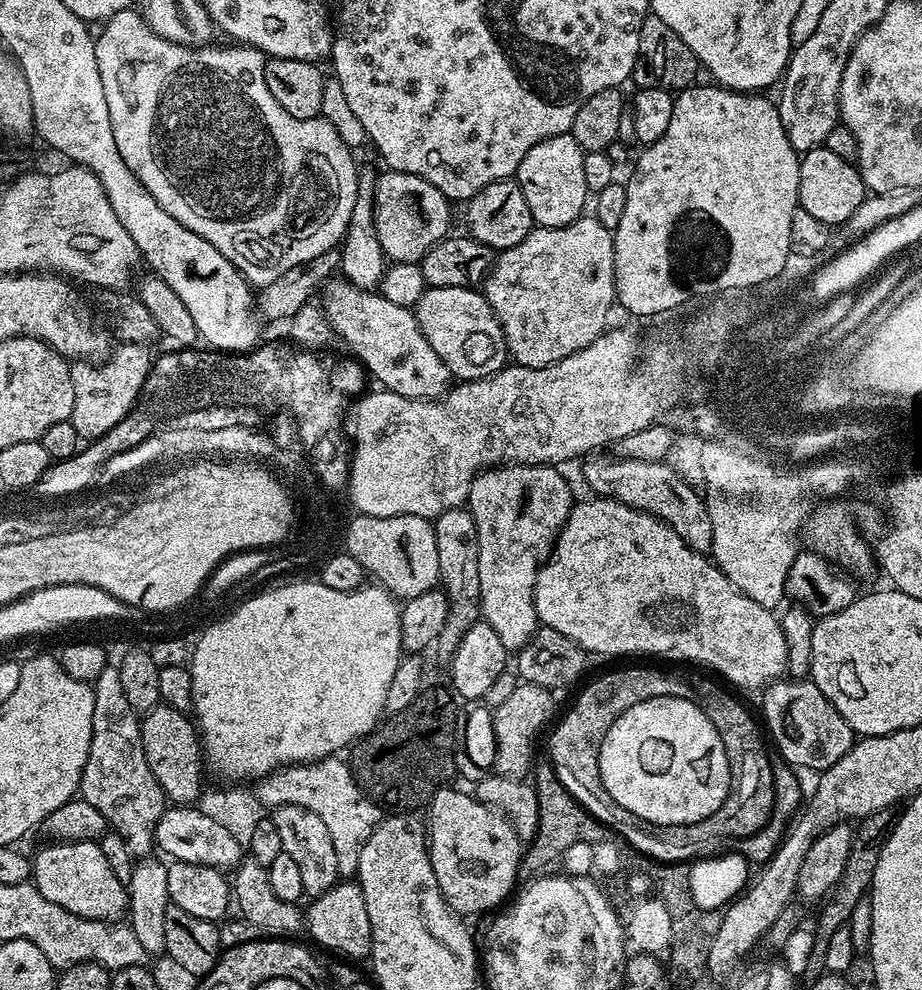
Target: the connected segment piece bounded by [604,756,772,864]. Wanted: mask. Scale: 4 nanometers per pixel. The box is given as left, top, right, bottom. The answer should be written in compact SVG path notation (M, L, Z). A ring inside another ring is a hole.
M746 756L740 765L732 768L731 786L722 806L714 814L701 817L698 822L654 824L644 816L619 806L613 799L610 799L609 804L612 804L613 816L604 824L621 835L635 851L661 863L686 864L715 855L726 840L735 842L756 833L770 815L772 794L768 790L756 792L756 762Z

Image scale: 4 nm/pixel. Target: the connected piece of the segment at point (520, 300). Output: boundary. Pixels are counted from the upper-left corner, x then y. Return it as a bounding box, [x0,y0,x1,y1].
[482,214,616,368]

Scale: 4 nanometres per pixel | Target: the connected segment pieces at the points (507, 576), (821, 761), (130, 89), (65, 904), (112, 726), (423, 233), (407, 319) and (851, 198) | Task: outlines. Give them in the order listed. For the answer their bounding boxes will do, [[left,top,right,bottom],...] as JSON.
[[466,464,572,654],[762,679,853,773],[95,10,360,255],[31,840,128,922],[79,666,166,857],[376,170,452,264],[323,278,449,400],[799,146,866,226]]

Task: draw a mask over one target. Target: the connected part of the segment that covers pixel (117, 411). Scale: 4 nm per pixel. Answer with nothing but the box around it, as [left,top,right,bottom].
[71,344,150,442]

